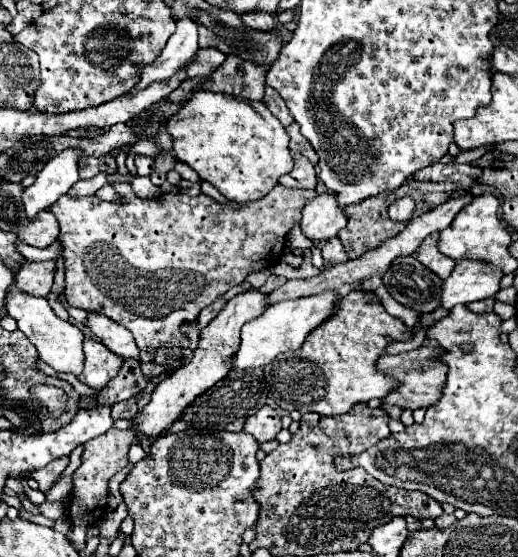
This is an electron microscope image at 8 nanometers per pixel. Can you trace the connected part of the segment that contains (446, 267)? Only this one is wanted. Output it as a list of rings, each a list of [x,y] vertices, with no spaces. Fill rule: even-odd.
[[[434,232],[430,234],[428,238],[424,238],[424,242],[418,246],[418,250],[414,252],[414,258],[420,260],[426,268],[430,268],[434,274],[438,274],[442,280],[448,278],[448,274],[452,272],[454,268],[454,260],[444,256],[440,250],[438,250],[438,234],[440,232]]]

